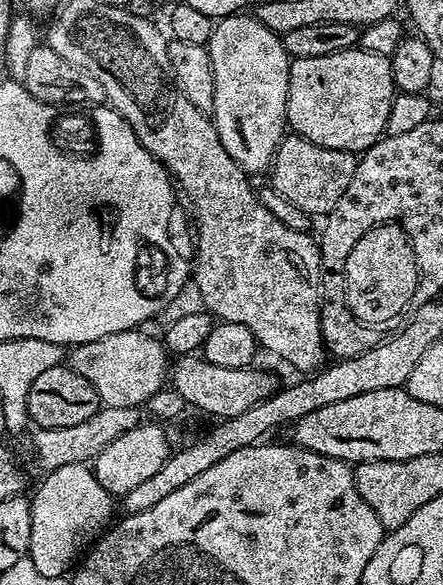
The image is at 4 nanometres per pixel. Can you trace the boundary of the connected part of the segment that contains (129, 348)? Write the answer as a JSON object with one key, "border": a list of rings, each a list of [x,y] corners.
{"border":[[[138,328],[112,332],[112,336],[100,336],[100,340],[86,342],[69,351],[70,369],[82,374],[84,380],[96,388],[96,396],[102,406],[141,407],[157,390],[167,385],[168,351],[157,337],[149,338],[142,332]]]}

